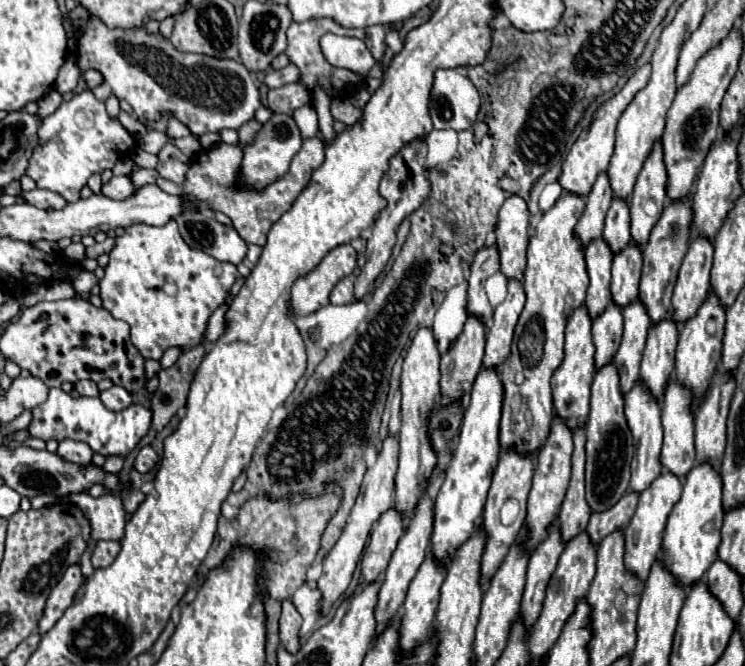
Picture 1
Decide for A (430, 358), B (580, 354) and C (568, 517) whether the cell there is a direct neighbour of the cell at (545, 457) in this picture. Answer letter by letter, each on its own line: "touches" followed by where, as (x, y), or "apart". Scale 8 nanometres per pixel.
A: apart
B: touches (564, 419)
C: touches (570, 473)

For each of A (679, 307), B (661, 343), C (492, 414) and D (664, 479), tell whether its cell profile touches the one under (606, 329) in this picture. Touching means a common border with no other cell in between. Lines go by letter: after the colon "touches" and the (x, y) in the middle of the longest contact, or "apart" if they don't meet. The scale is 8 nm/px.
A: apart
B: apart
C: apart
D: apart

